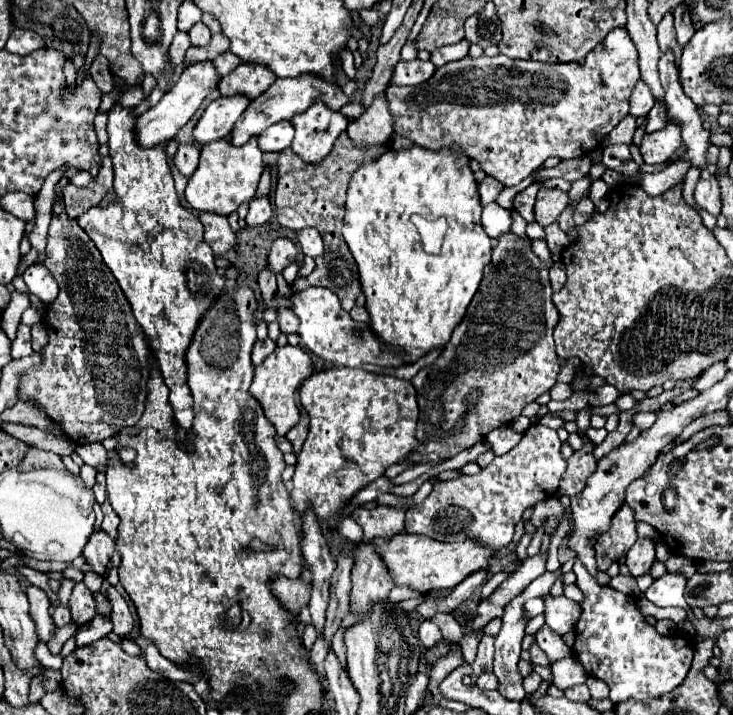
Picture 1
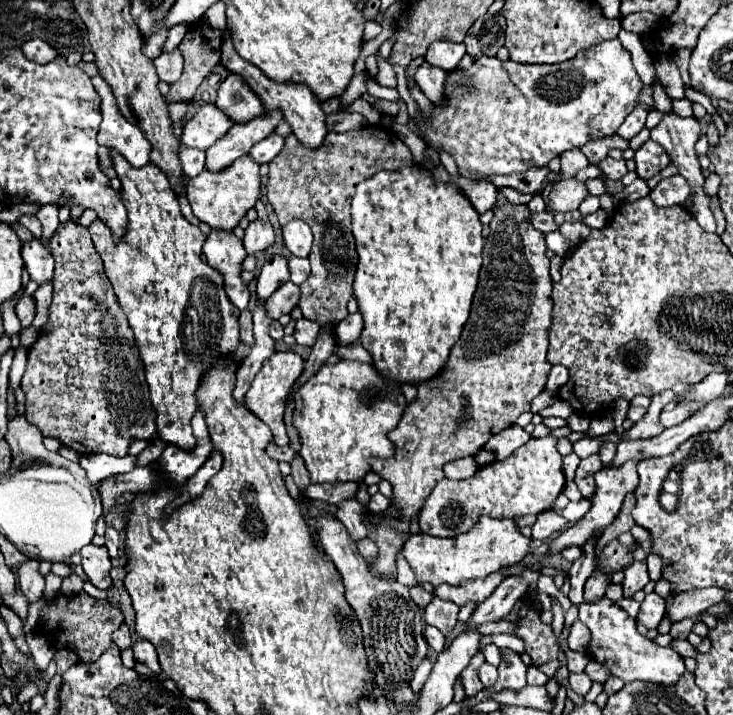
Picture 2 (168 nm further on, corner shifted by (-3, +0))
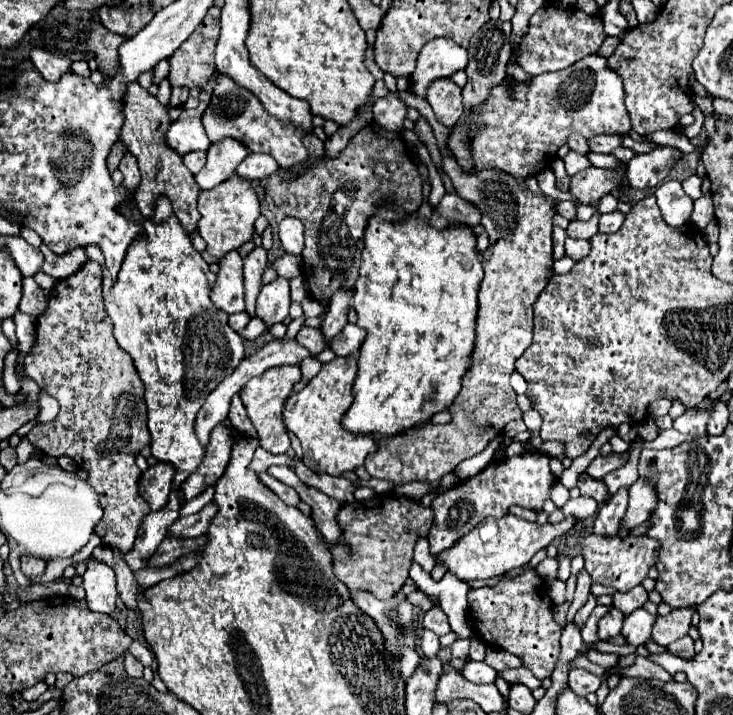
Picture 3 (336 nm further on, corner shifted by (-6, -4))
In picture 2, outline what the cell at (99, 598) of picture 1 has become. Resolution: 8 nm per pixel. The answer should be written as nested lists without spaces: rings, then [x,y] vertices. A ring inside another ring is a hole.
[[[84,590],[72,596],[56,596],[46,610],[40,612],[42,618],[46,620],[46,628],[54,626],[58,630],[64,630],[64,640],[58,638],[56,648],[70,648],[78,654],[82,662],[96,662],[102,652],[106,652],[112,644],[112,632],[122,624],[124,616],[122,612],[112,606],[108,600],[96,600],[88,596]]]

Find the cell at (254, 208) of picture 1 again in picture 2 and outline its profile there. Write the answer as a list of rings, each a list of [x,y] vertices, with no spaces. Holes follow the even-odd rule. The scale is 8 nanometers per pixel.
[[[260,218],[252,220],[246,228],[244,248],[248,254],[256,254],[258,250],[266,250],[274,242],[274,230],[270,222],[262,222]]]

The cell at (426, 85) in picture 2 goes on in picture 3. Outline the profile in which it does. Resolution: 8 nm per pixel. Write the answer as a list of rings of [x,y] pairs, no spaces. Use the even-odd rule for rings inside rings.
[[[451,78],[435,80],[427,90],[427,102],[431,104],[437,120],[447,128],[453,128],[463,112],[461,88]]]

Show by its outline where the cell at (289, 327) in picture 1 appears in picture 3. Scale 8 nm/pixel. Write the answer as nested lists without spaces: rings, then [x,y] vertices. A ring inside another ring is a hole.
[[[303,326],[297,334],[297,340],[311,352],[311,354],[319,354],[321,350],[329,348],[327,340],[323,340],[323,332],[319,328],[307,328]]]

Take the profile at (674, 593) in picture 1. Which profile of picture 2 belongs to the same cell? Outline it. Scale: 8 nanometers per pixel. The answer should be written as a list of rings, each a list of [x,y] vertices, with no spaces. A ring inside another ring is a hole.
[[[650,592],[644,598],[644,602],[640,606],[640,614],[636,620],[646,624],[648,628],[656,628],[660,624],[660,620],[664,618],[664,612],[666,612],[666,600],[660,594]]]

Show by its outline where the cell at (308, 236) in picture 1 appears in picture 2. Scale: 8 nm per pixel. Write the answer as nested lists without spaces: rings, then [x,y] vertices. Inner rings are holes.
[[[292,220],[284,228],[284,244],[294,256],[306,258],[312,248],[312,232],[304,220]]]

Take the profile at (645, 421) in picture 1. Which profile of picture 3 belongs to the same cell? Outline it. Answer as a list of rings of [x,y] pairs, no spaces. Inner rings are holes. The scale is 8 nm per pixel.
[[[689,408],[683,416],[679,416],[675,422],[673,422],[673,428],[683,432],[683,434],[695,434],[697,436],[707,436],[707,420],[709,420],[709,414],[711,414],[713,408],[709,410],[697,410],[697,408]]]

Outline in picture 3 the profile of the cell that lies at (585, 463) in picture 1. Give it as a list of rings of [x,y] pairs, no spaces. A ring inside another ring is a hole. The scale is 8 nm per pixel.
[[[581,474],[581,476],[579,476],[577,488],[581,490],[583,496],[593,498],[597,504],[603,504],[603,502],[609,498],[609,492],[607,492],[605,482],[603,482],[603,480],[595,480],[595,478],[587,476],[587,474]]]

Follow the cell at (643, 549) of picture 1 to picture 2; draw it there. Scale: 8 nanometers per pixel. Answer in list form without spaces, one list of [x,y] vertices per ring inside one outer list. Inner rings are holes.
[[[634,560],[634,562],[624,570],[624,574],[626,574],[626,578],[624,578],[622,586],[624,586],[624,596],[626,596],[626,598],[632,596],[634,592],[642,590],[642,588],[650,582],[646,562],[638,562],[638,560]]]

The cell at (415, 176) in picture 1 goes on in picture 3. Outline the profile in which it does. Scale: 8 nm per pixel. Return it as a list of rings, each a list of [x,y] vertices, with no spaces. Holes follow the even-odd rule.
[[[383,202],[377,208],[375,218],[369,220],[367,230],[365,230],[365,248],[363,248],[363,260],[361,260],[361,268],[359,268],[359,280],[355,282],[355,296],[353,296],[353,308],[357,310],[357,326],[367,330],[365,342],[359,350],[359,370],[357,370],[357,378],[355,378],[355,400],[351,404],[351,408],[343,414],[343,428],[347,428],[347,432],[351,434],[367,434],[367,436],[397,436],[403,434],[405,430],[411,430],[419,424],[427,424],[431,422],[431,418],[437,412],[447,410],[455,396],[459,394],[461,388],[461,380],[467,372],[467,368],[471,366],[471,352],[475,348],[475,318],[477,318],[477,290],[479,290],[479,282],[483,278],[483,268],[481,268],[481,260],[479,254],[475,250],[475,234],[471,232],[471,228],[463,228],[463,226],[455,226],[455,228],[445,228],[445,230],[435,230],[429,224],[423,224],[421,220],[415,220],[415,216],[409,216],[409,222],[393,222],[393,208]]]

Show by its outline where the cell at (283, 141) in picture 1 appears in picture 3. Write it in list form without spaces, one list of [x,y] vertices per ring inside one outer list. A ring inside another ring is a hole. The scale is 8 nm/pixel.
[[[249,154],[239,166],[237,172],[241,178],[245,180],[265,180],[269,178],[273,172],[277,172],[279,166],[275,164],[275,160],[269,154]]]

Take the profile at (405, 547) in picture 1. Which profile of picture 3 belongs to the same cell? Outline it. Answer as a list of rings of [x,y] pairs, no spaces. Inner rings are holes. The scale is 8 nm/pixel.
[[[507,514],[499,520],[487,518],[483,520],[475,530],[471,530],[467,536],[463,536],[457,544],[441,552],[437,558],[447,564],[447,570],[455,572],[459,580],[489,580],[493,576],[501,576],[513,568],[521,568],[529,564],[533,554],[541,548],[547,548],[553,540],[561,538],[565,532],[569,532],[575,526],[577,518],[567,516],[557,524],[543,524],[527,522],[523,518],[517,518],[513,514]]]

